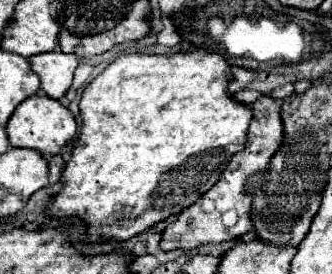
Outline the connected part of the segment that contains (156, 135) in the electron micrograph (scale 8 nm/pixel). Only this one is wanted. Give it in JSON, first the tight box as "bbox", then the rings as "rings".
{"bbox":[47,48,253,240],"rings":[[[193,48],[187,52],[175,52],[175,54],[143,54],[143,52],[135,52],[135,54],[121,54],[115,62],[111,62],[85,90],[83,90],[83,98],[81,98],[81,134],[79,134],[79,144],[73,148],[73,156],[71,160],[65,164],[63,176],[61,180],[65,182],[65,188],[55,196],[53,206],[47,208],[49,214],[61,218],[61,216],[79,216],[83,220],[89,222],[89,240],[99,240],[101,238],[117,238],[117,240],[127,240],[135,234],[145,232],[149,226],[167,220],[169,216],[177,216],[179,212],[183,212],[185,208],[189,208],[191,204],[195,204],[223,174],[223,170],[227,168],[227,164],[231,162],[231,158],[245,150],[247,144],[247,128],[249,122],[253,118],[251,106],[239,102],[231,90],[231,64],[225,62],[223,56],[215,54],[215,52],[207,52],[203,48]]]}

